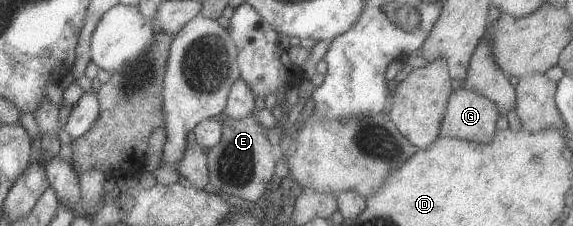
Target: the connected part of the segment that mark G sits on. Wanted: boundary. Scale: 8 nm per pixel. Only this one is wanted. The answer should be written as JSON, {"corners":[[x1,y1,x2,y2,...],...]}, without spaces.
{"corners":[[455,89,449,96,439,136,489,144,498,129,500,115,489,98,473,89]]}

